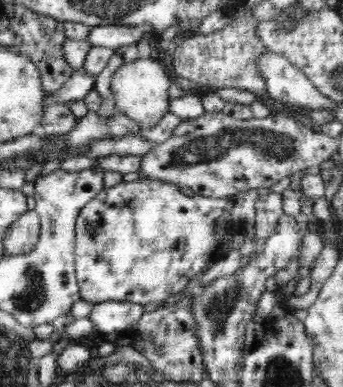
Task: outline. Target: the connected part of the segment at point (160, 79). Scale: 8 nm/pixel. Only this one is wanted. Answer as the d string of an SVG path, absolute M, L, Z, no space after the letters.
M152 58L135 59L124 62L111 75L111 90L113 98L116 100L116 107L122 114L132 118L134 122L140 124L142 129L154 127L164 113L169 111L168 87L170 87L170 77L164 71L160 61Z

